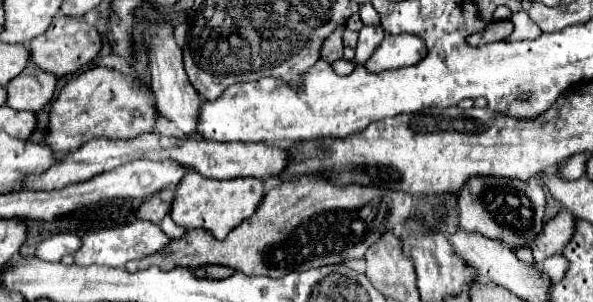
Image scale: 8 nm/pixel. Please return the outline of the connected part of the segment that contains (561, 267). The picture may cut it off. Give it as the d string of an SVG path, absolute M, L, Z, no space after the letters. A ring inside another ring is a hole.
M555 254L555 256L545 258L541 262L541 270L547 270L547 274L551 274L553 284L563 280L563 276L567 274L567 268L569 268L569 262L567 262L567 258L563 254Z

